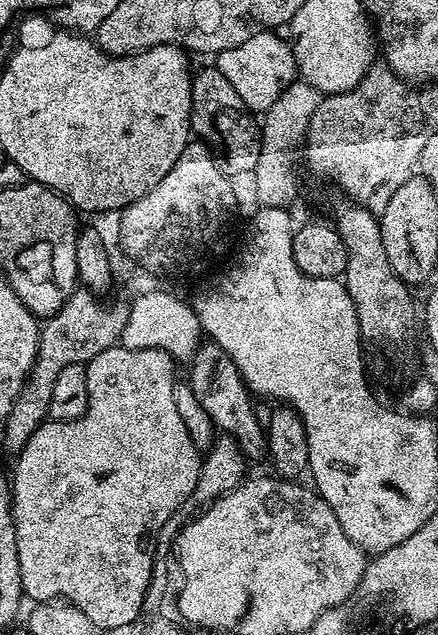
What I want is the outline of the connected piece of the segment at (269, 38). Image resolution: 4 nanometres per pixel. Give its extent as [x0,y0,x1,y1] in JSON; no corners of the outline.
[215,30,297,114]

